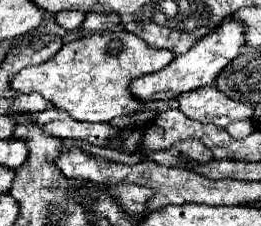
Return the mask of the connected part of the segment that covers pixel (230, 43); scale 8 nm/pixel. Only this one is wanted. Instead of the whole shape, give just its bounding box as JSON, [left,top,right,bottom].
[129,17,245,101]

